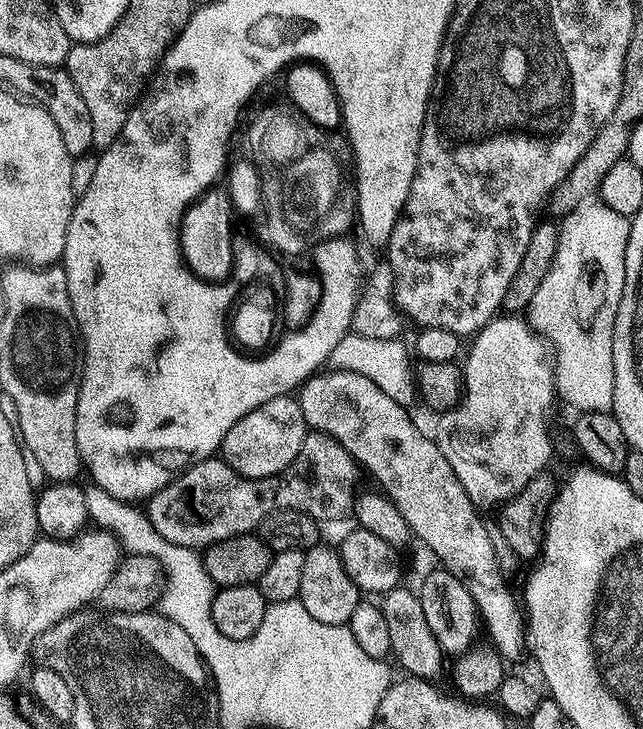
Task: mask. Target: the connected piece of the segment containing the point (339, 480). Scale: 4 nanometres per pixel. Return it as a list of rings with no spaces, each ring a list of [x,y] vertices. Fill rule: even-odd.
[[[309,431],[302,442],[302,450],[298,450],[294,462],[290,462],[290,466],[286,466],[286,470],[282,470],[279,476],[250,480],[239,476],[223,458],[209,458],[198,462],[193,468],[185,468],[161,492],[149,496],[146,501],[146,515],[154,530],[166,542],[183,548],[203,550],[226,538],[255,533],[260,523],[275,512],[301,512],[317,522],[342,519],[354,508],[352,483],[356,480],[356,472],[358,473],[356,461],[335,438]]]

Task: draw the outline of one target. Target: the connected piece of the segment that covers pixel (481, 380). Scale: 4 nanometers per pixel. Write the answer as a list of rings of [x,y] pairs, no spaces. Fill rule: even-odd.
[[[500,314],[497,315],[486,327],[475,333],[474,339],[471,341],[472,349],[467,349],[466,355],[462,360],[462,371],[464,373],[464,394],[460,401],[453,406],[450,411],[443,413],[439,417],[440,420],[436,424],[436,432],[434,431],[434,439],[436,445],[442,450],[442,454],[446,454],[446,462],[450,462],[450,470],[454,470],[454,474],[458,478],[458,482],[462,482],[462,490],[466,490],[466,494],[476,507],[481,510],[487,510],[488,507],[499,506],[511,496],[516,496],[530,482],[530,478],[539,476],[541,472],[549,467],[548,459],[552,456],[552,420],[548,415],[552,412],[552,403],[557,403],[558,393],[556,390],[556,378],[554,375],[554,360],[550,355],[549,345],[539,332],[532,329],[532,325],[527,319],[520,314]]]

